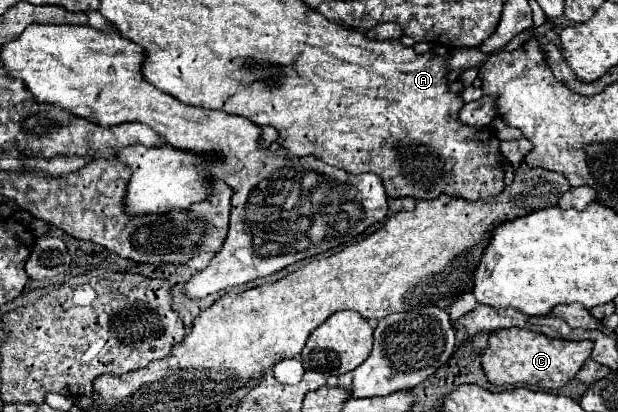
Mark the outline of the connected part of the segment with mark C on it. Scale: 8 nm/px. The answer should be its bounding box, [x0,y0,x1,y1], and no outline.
[482,328,592,390]

